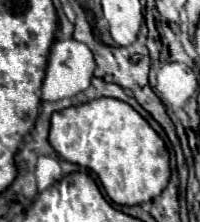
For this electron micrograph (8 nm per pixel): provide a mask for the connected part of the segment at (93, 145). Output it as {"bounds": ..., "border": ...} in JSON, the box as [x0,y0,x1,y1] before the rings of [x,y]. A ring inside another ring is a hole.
{"bounds":[49,99,169,205],"border":[[[95,99],[53,113],[49,143],[69,163],[93,171],[117,205],[141,205],[157,197],[169,181],[169,151],[151,125],[119,99]]]}

